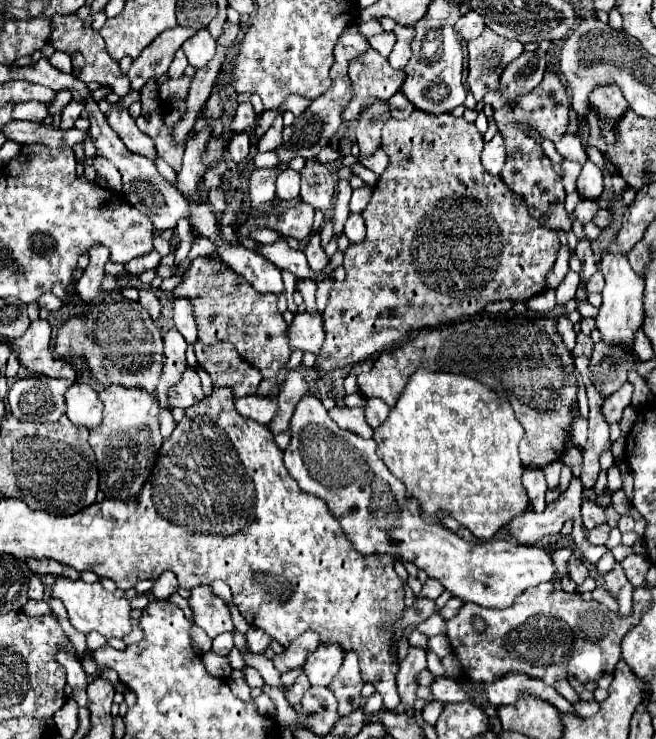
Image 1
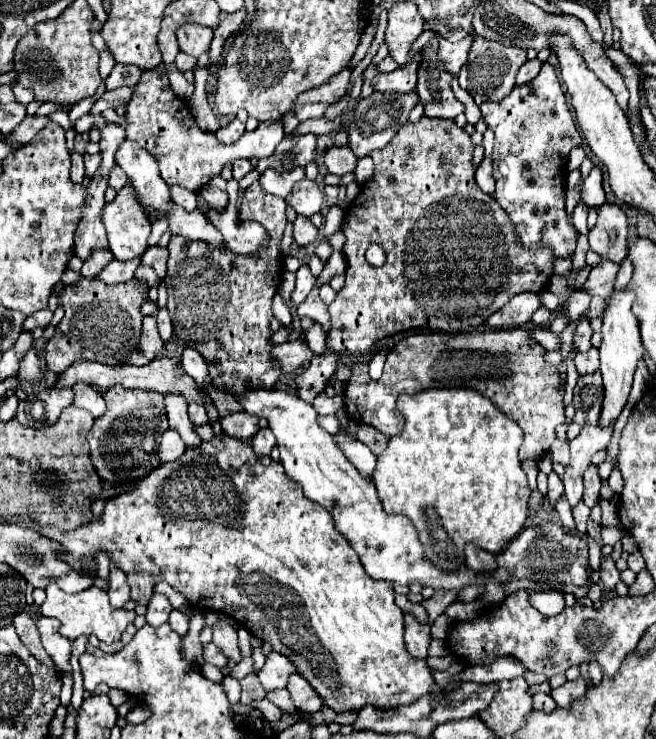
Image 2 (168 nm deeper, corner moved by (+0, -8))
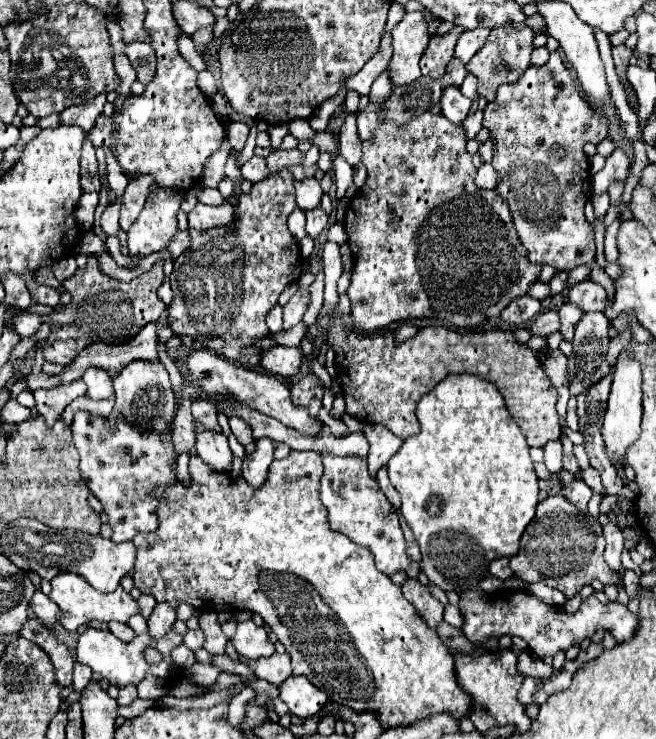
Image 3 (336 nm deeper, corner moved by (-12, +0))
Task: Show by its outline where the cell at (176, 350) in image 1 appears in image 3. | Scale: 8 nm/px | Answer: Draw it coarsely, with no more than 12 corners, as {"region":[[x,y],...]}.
{"region":[[194,420],[198,456],[216,472],[228,472],[232,452],[222,432]]}

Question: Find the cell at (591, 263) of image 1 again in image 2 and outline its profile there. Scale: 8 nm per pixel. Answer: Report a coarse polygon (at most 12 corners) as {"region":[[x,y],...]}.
{"region":[[574,290],[562,306],[566,324],[578,320],[590,304],[584,290]]}

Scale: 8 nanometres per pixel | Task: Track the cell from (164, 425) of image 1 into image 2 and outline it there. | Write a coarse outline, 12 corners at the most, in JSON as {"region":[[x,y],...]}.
{"region":[[166,430],[158,446],[162,464],[178,460],[186,446],[178,432]]}

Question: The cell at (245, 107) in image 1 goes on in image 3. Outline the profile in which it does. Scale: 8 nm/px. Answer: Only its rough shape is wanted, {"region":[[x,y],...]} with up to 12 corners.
{"region":[[226,122],[228,142],[242,150],[250,134],[246,122]]}

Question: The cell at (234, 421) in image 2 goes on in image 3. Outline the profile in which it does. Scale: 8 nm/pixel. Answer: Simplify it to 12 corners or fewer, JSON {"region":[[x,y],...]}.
{"region":[[230,418],[230,428],[236,440],[246,446],[252,442],[248,422]]}

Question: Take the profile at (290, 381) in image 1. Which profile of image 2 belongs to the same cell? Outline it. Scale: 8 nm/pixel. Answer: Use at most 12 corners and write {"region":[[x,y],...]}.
{"region":[[258,432],[252,440],[256,456],[270,456],[276,446],[272,432]]}

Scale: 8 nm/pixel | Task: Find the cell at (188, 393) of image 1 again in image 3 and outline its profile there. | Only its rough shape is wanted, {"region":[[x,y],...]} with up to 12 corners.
{"region":[[208,400],[192,404],[192,416],[206,428],[220,430],[218,412]]}

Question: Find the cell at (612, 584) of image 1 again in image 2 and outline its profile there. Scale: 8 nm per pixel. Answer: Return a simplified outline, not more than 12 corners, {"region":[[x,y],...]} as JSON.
{"region":[[610,556],[600,562],[600,582],[606,590],[614,590],[620,572]]}

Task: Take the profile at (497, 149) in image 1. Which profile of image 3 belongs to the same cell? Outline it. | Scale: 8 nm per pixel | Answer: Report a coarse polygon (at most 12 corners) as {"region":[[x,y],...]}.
{"region":[[492,164],[478,168],[476,184],[480,188],[496,188],[498,174]]}

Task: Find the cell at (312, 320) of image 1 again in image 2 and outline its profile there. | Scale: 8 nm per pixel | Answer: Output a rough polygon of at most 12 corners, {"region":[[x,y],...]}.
{"region":[[306,342],[272,348],[282,374],[292,374],[314,354]]}

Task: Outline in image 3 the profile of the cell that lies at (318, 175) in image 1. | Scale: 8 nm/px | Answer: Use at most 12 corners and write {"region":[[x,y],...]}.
{"region":[[316,178],[296,182],[302,210],[320,206],[324,192]]}

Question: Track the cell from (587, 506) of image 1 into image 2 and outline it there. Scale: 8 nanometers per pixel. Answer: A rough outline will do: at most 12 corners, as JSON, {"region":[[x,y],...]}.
{"region":[[584,502],[572,508],[578,532],[586,532],[590,508]]}

